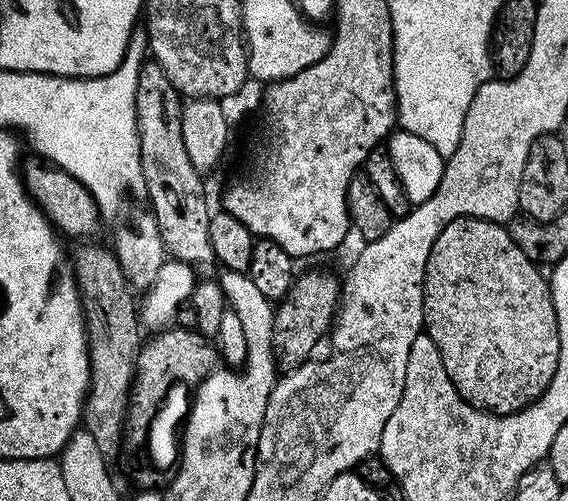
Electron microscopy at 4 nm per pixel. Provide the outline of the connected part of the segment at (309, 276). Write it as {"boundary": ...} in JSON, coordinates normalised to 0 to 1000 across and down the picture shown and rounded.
{"boundary":[[[569,537],[530,543],[512,563],[512,577],[482,611],[479,653],[479,709],[493,739],[521,737],[546,717],[551,693],[567,681],[586,655],[590,627],[600,599],[600,561]]]}

